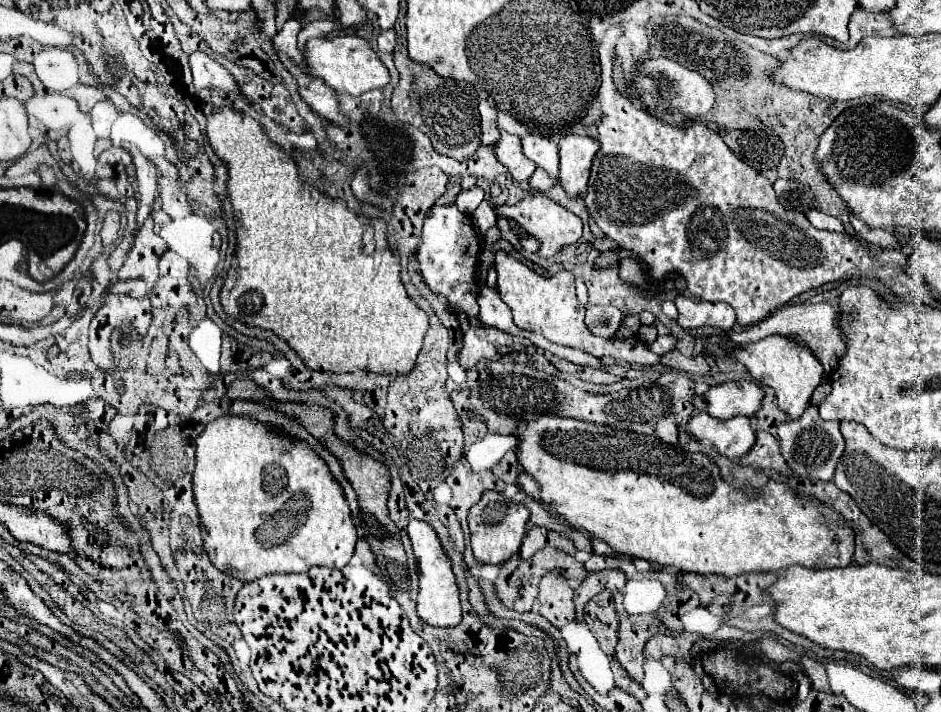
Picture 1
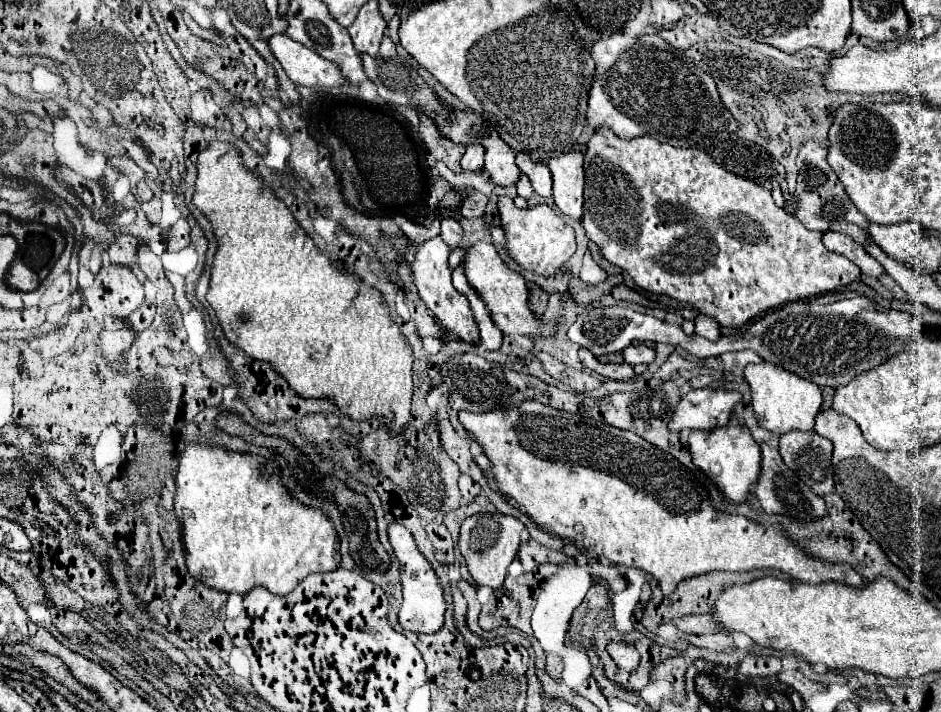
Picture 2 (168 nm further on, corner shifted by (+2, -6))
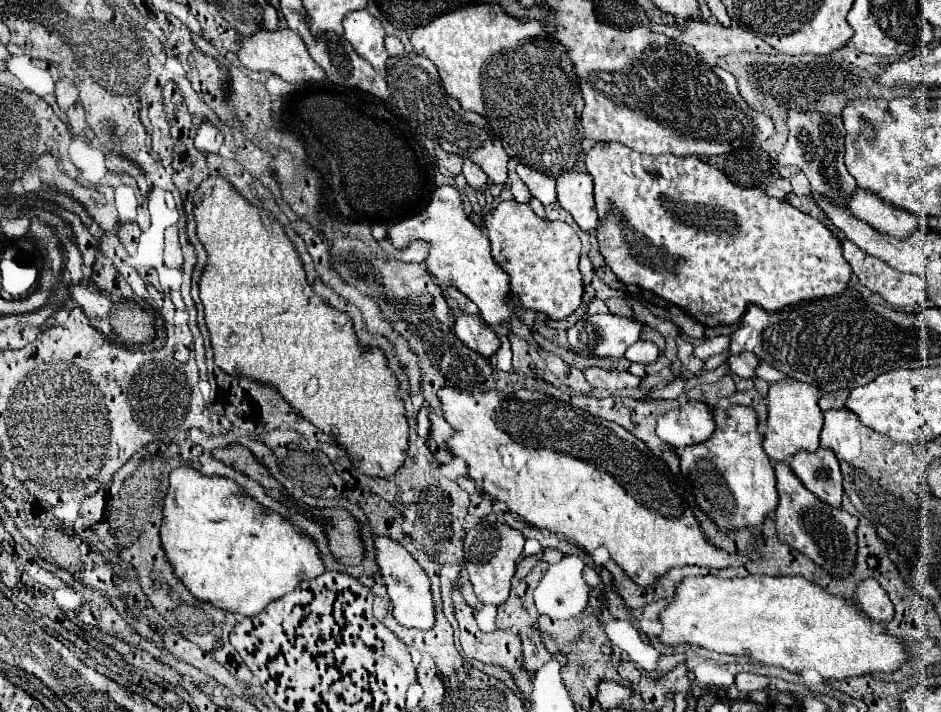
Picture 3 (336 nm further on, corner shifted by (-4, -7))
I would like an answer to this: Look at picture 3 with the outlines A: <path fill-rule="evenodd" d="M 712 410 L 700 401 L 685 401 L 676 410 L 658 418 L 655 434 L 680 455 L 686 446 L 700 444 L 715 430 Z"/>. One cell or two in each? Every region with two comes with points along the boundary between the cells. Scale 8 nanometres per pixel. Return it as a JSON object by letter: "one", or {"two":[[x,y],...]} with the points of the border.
{"A":"one"}

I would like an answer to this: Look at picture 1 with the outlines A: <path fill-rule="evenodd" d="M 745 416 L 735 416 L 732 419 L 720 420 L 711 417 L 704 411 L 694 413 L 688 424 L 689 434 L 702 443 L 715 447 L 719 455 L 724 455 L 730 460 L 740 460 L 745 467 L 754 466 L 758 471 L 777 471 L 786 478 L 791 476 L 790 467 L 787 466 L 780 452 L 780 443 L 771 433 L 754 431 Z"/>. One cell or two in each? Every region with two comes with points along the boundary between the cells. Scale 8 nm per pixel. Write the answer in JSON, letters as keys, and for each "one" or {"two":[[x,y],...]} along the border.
{"A":{"two":[[756,431],[753,445],[739,459]]}}

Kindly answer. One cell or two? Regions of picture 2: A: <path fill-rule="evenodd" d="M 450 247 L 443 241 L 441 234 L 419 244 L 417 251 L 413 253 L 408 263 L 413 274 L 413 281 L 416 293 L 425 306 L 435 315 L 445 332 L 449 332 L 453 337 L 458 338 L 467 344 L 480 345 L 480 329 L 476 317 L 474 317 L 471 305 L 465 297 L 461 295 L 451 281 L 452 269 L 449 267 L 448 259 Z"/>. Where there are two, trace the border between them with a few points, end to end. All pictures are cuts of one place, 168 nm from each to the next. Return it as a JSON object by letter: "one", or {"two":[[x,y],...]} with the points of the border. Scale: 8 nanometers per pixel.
{"A":"one"}

